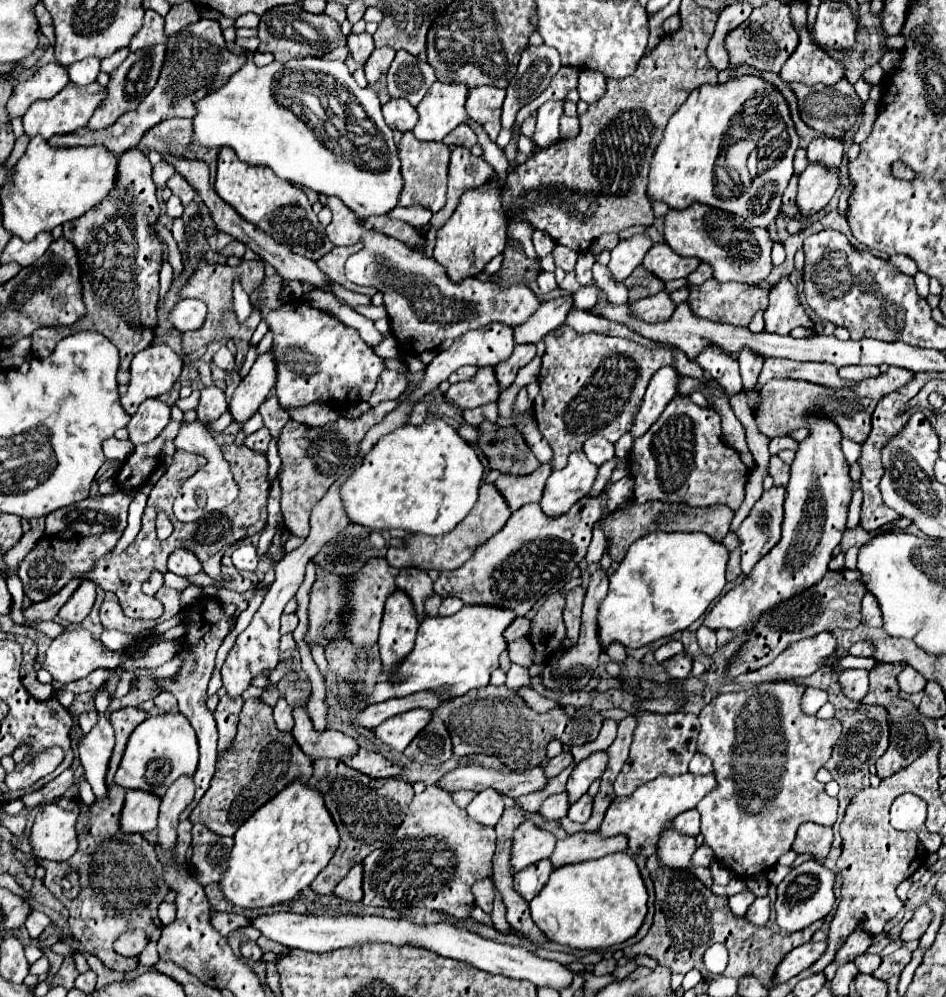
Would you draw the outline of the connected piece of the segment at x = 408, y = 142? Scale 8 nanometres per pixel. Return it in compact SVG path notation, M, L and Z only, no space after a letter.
M405 132L399 158L401 158L401 174L405 180L405 188L401 192L401 206L421 204L429 208L433 214L445 206L445 192L447 192L447 166L449 166L449 148L443 142L419 142L413 132Z

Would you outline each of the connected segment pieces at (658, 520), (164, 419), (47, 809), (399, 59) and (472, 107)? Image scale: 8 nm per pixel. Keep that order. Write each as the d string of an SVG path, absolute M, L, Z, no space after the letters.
M627 502L629 508L623 512L613 512L609 518L601 522L605 534L611 538L609 554L615 562L621 562L629 550L629 546L651 534L651 532L705 532L713 540L721 542L729 532L729 522L733 518L733 510L729 506L707 506L707 508L689 508L685 504L661 504L661 502L645 502L641 506Z
M159 398L145 400L135 416L129 420L127 430L129 430L129 440L133 444L145 444L157 438L157 434L169 424L169 406L163 404Z
M61 798L53 804L41 806L29 834L31 856L55 862L69 860L77 850L77 816L79 806L75 800Z
M399 50L387 74L387 89L391 98L405 98L411 106L423 100L431 84L437 80L427 62L417 62L405 50Z
M481 86L469 90L465 110L469 112L469 118L485 128L489 138L495 142L497 134L501 130L501 104L505 98L505 90L493 88L493 86Z

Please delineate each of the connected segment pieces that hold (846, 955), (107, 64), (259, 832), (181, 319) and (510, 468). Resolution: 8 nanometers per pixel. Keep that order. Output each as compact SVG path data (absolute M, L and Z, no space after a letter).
M863 930L853 932L853 934L847 938L847 942L843 944L843 948L837 952L835 960L831 962L831 966L829 966L827 970L823 970L825 978L831 980L837 966L841 966L841 964L845 964L845 962L853 962L857 956L865 954L865 950L871 946L871 940L873 940L873 934L867 934L867 932L863 932Z
M121 48L119 52L115 52L113 56L109 56L107 60L101 60L101 72L113 72L125 58L127 58L127 54L129 54L129 50L127 48Z
M295 780L235 832L227 868L217 882L219 890L227 902L245 910L283 904L315 880L333 858L337 844L339 834L323 804L323 796Z
M181 300L173 308L169 320L179 332L187 332L187 330L201 328L201 324L205 322L205 316L207 316L207 306L201 300Z
M485 422L479 424L477 444L489 460L491 470L499 470L501 474L527 476L533 474L541 462L529 450L523 434L511 428L495 428L495 424Z

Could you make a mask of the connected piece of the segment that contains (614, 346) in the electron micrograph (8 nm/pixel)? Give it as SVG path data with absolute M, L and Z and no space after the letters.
M567 322L549 332L543 342L547 348L541 358L541 390L533 402L533 412L539 432L555 452L555 470L565 468L569 454L581 450L587 438L603 436L615 444L629 432L633 416L641 406L645 384L659 368L671 366L671 350L667 348L645 348L637 342L597 332L573 336L573 328Z

